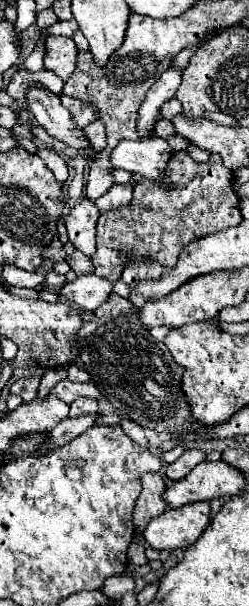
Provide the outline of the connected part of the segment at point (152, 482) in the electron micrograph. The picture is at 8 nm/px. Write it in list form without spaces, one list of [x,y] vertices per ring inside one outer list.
[[[145,473],[145,477],[141,477],[141,485],[143,485],[143,491],[133,511],[133,525],[137,531],[143,531],[153,517],[169,509],[167,501],[163,499],[167,481],[161,473]]]

